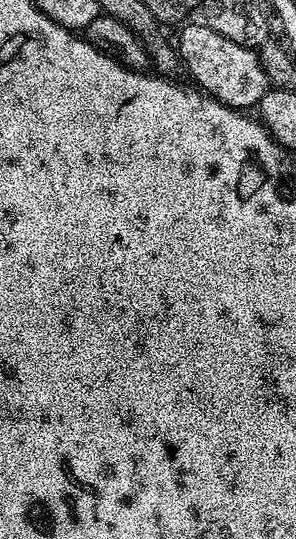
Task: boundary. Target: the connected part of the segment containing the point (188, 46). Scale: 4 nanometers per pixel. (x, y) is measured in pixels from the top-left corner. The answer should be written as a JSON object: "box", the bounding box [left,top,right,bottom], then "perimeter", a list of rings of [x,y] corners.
{"box":[175,22,270,110],"perimeter":[[[190,22],[175,37],[175,47],[183,68],[193,75],[198,89],[206,96],[212,96],[220,104],[238,110],[249,110],[249,107],[260,105],[270,87],[269,79],[263,74],[261,60],[252,48],[239,46],[239,42],[231,42],[231,38],[223,38],[223,34],[215,34],[215,30],[207,30],[207,26]]]}

